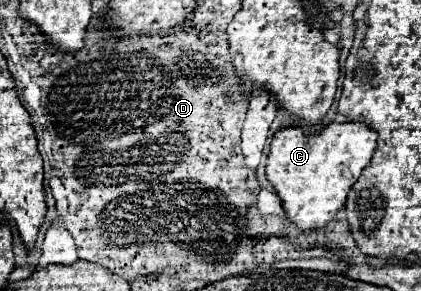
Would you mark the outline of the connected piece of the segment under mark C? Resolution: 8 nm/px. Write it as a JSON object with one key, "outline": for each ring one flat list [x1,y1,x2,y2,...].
{"outline":[[361,120,331,122,327,128,315,134,297,126,287,126,281,128,271,140,271,152,267,158,267,180,275,186,279,198,283,200,285,214,293,224,297,224,303,230,321,228,329,220,333,220,337,210,345,204,351,186,357,182,359,174,369,164,375,148,377,148,377,132,373,128,367,128,367,124,363,124]]}

